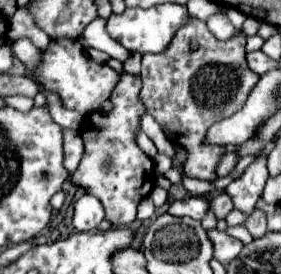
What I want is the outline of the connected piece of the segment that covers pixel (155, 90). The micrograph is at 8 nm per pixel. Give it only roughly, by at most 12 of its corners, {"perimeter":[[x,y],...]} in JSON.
{"perimeter":[[190,19],[142,57],[146,111],[186,149],[184,173],[218,177],[212,123],[260,79],[246,35]]}

